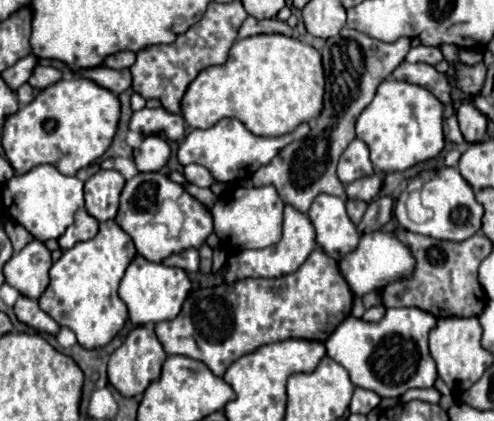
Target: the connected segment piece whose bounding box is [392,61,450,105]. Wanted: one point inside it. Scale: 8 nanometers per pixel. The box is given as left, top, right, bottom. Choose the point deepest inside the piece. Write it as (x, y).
(422, 74)

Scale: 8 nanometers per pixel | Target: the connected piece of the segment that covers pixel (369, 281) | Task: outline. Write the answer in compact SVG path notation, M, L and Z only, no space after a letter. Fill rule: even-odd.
M374 231L360 237L360 245L344 255L340 259L340 271L344 273L348 285L352 285L352 293L362 297L368 291L382 289L388 281L394 281L396 277L408 277L412 273L412 253L408 253L408 247L400 241L396 241L394 233L388 231Z

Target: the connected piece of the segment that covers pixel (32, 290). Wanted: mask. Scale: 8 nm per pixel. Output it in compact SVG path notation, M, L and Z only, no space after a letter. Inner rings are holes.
M34 239L22 251L10 257L10 261L4 265L4 277L6 283L16 287L22 295L38 299L50 283L50 265L50 251L42 241Z

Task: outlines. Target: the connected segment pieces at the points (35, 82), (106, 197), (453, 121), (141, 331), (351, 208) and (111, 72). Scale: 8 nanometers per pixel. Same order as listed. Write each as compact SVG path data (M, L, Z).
M38 63L38 65L34 67L28 83L30 83L32 87L36 87L36 89L46 89L46 87L58 83L60 79L62 79L62 71L60 71L60 69L56 69L54 65L40 65L40 63Z
M114 169L98 171L84 185L86 211L98 221L114 219L122 187L124 187L124 177L118 171Z
M452 115L445 120L444 123L444 134L445 137L448 137L452 143L456 145L464 145L464 137L459 128L458 120L456 115Z
M136 327L128 333L126 341L110 355L108 361L108 379L112 383L112 387L116 391L120 391L124 397L134 397L134 395L142 395L148 385L156 379L160 379L162 373L162 365L166 361L166 351L162 347L162 343L158 341L156 333L152 327Z
M346 201L348 217L350 217L350 219L352 219L356 225L360 223L360 219L362 219L362 215L364 215L366 207L368 207L368 203L364 203L364 201Z
M100 67L100 69L88 69L84 71L84 75L88 79L92 79L94 83L98 83L100 87L120 95L122 91L126 91L132 83L132 77L130 77L130 71L128 69L108 69L108 67Z

